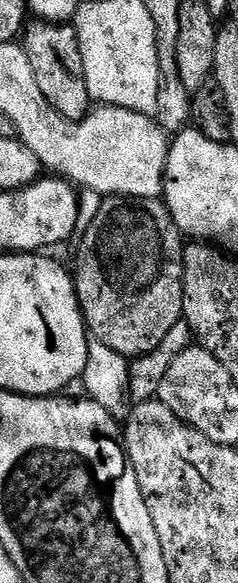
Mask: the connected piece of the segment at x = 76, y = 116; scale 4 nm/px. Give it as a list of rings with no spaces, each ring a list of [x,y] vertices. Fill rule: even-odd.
[[[29,23],[22,36],[22,45],[30,64],[31,74],[37,81],[42,96],[56,112],[71,122],[81,122],[91,111],[92,101],[86,88],[85,68],[82,65],[81,48],[77,42],[75,27],[67,23]]]

